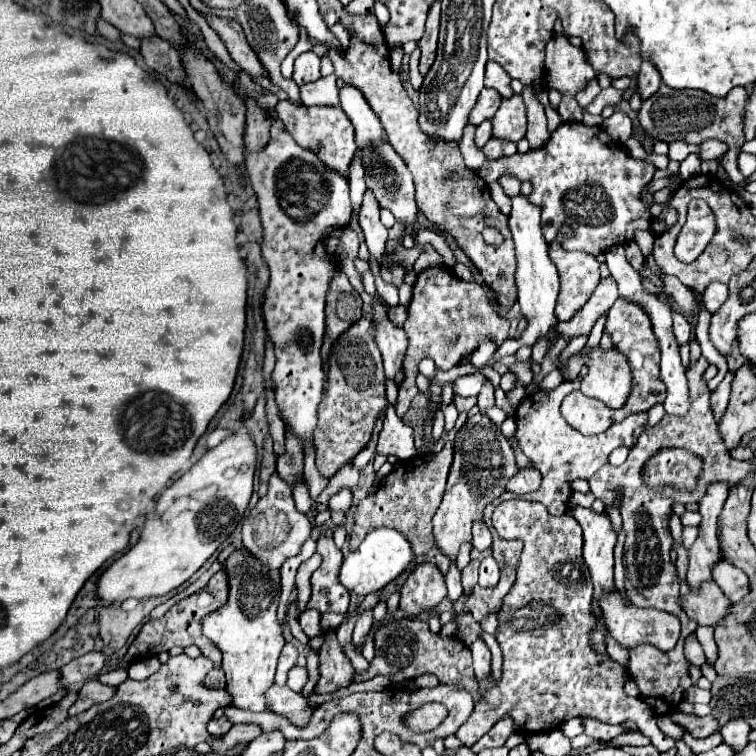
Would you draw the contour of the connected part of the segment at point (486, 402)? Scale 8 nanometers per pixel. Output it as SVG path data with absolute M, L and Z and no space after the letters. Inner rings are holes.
M487 382L487 384L481 388L477 400L479 400L477 406L479 406L479 412L481 412L481 414L485 414L489 408L495 406L495 396L493 396L493 386L491 386L491 382Z

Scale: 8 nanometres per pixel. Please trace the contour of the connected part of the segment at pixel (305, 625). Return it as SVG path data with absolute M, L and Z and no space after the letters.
M305 610L305 612L299 616L299 624L301 624L303 632L305 632L309 638L321 634L321 628L319 628L319 612L317 612L317 610Z

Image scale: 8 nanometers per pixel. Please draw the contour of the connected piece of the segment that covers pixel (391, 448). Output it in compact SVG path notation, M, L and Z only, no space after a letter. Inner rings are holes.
M389 406L387 418L383 420L383 428L379 432L375 454L383 456L395 455L398 459L405 461L418 455L414 444L413 428L407 426Z

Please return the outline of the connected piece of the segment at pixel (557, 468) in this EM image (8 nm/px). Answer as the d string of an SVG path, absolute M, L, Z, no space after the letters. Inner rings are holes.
M579 380L559 384L555 390L539 390L535 394L529 394L521 400L521 404L515 410L515 422L517 422L517 438L521 444L523 454L533 462L533 466L541 472L543 482L537 492L524 494L518 498L529 501L541 502L547 508L551 516L563 516L567 512L567 504L571 500L571 482L581 476L593 476L599 468L603 468L609 462L609 454L619 446L631 446L635 444L633 432L639 426L647 424L647 412L643 414L631 414L631 418L625 418L623 422L611 426L603 434L597 436L583 436L579 430L569 426L561 416L561 402L567 394L575 392L579 388Z

